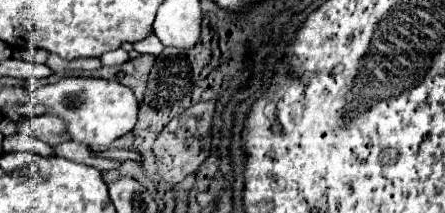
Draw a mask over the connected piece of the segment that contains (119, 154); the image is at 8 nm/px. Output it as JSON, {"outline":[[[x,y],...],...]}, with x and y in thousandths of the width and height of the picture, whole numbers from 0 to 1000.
{"outline":[[[245,700],[231,714],[220,714],[222,732],[231,732],[234,742],[249,742],[254,751],[297,751],[310,770],[317,770],[317,737],[310,718],[297,704],[285,700]]]}

